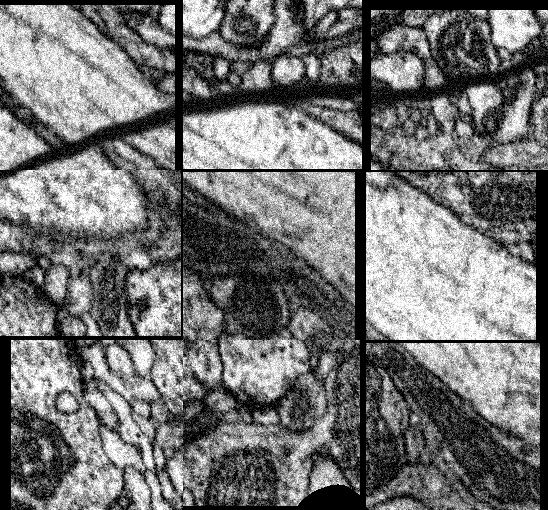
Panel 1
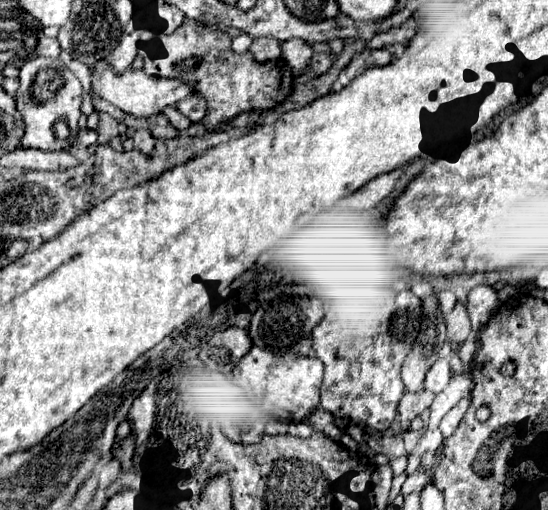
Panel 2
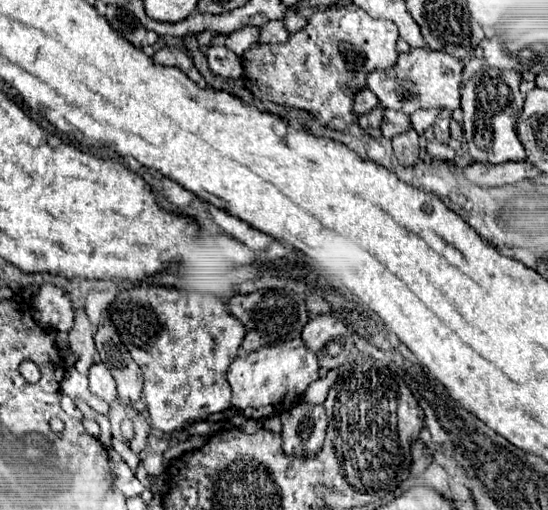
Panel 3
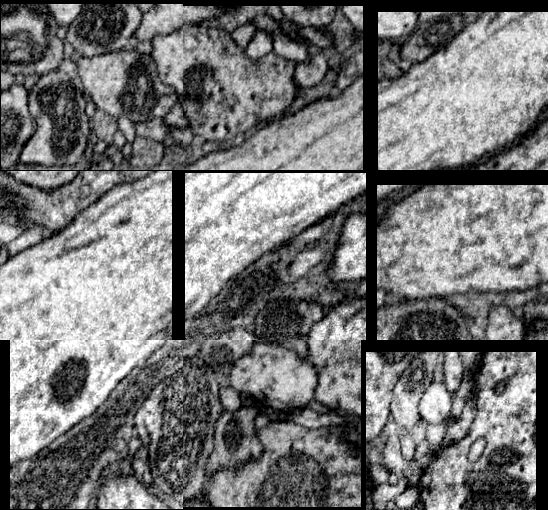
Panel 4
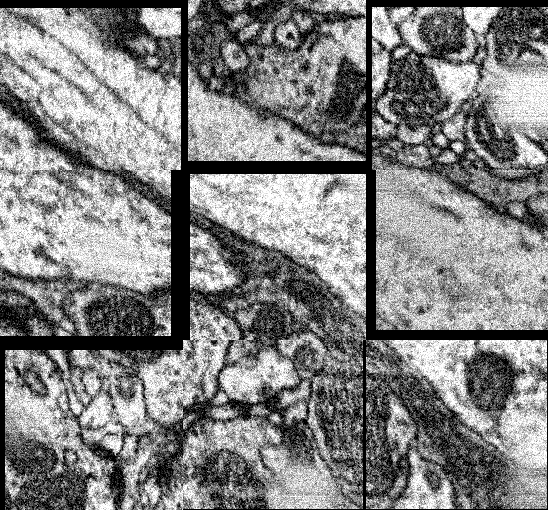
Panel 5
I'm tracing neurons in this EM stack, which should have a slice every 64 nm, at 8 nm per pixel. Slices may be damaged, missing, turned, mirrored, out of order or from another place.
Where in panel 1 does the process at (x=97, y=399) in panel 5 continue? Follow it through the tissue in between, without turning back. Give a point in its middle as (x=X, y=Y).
(x=119, y=359)

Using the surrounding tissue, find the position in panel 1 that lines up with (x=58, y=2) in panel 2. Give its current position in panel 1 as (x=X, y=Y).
(x=497, y=24)

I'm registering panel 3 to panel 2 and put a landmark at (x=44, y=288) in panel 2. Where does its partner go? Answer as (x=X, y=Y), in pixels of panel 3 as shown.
(x=508, y=302)

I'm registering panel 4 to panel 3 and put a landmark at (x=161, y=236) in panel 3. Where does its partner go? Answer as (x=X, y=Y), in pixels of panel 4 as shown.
(x=394, y=252)

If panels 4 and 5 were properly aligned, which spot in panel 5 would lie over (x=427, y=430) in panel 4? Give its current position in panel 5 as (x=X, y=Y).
(x=115, y=425)

